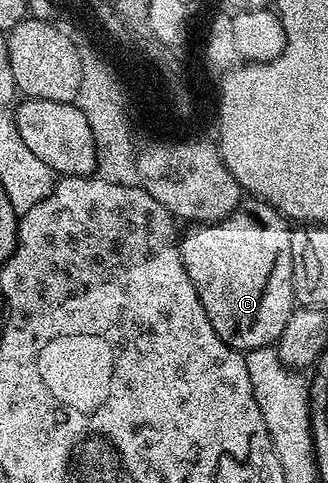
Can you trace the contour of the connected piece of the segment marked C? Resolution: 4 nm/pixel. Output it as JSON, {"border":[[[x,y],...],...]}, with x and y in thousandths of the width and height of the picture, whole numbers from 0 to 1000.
{"border":[[[790,420],[777,433],[777,449],[741,439],[710,439],[674,458],[585,464],[573,472],[582,476],[546,491],[546,526],[576,569],[576,586],[588,586],[637,652],[637,669],[649,669],[649,685],[674,694],[674,702],[701,723],[762,727],[808,723],[848,708],[857,685],[869,685],[869,669],[881,669],[881,652],[905,636],[905,625],[896,615],[896,549],[887,526],[893,474],[878,451],[811,420]]]}

